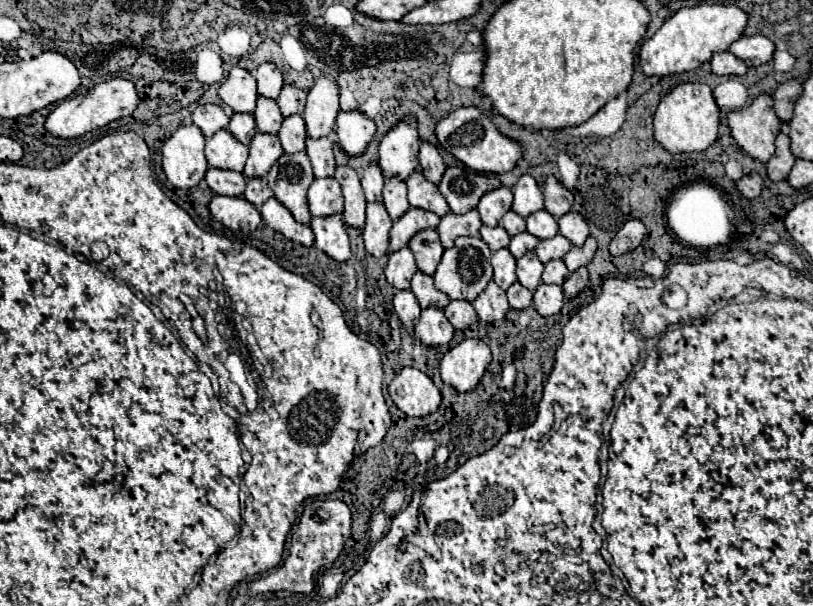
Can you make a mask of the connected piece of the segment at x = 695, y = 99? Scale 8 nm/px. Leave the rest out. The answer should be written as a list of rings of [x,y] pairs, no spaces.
[[[685,82],[673,88],[659,104],[653,116],[655,140],[669,152],[703,152],[707,150],[719,134],[719,106],[715,102],[713,90],[707,84]]]

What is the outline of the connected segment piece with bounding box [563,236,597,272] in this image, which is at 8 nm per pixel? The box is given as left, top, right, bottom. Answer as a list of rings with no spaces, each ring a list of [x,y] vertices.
[[[589,236],[583,246],[573,246],[573,248],[571,248],[571,250],[563,256],[563,262],[567,264],[569,272],[575,272],[579,266],[585,266],[585,264],[591,262],[595,250],[597,250],[597,240],[595,240],[593,236]]]

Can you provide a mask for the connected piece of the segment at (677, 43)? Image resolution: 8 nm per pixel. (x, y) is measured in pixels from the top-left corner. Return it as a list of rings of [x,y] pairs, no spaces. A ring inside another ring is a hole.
[[[699,4],[699,6],[687,6],[677,10],[665,24],[641,44],[639,50],[639,64],[645,72],[645,76],[669,76],[669,74],[679,74],[687,70],[699,68],[703,62],[709,62],[715,52],[727,50],[735,40],[743,38],[743,30],[749,22],[749,14],[737,6],[721,6],[721,4]]]

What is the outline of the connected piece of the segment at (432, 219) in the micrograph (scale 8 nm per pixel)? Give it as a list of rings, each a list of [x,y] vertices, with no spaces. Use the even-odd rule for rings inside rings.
[[[409,208],[397,222],[393,222],[393,228],[389,232],[391,238],[391,250],[399,250],[403,246],[407,246],[407,242],[411,240],[411,236],[415,236],[415,232],[425,230],[425,228],[435,228],[439,224],[439,216],[431,210],[423,210],[423,208]]]

